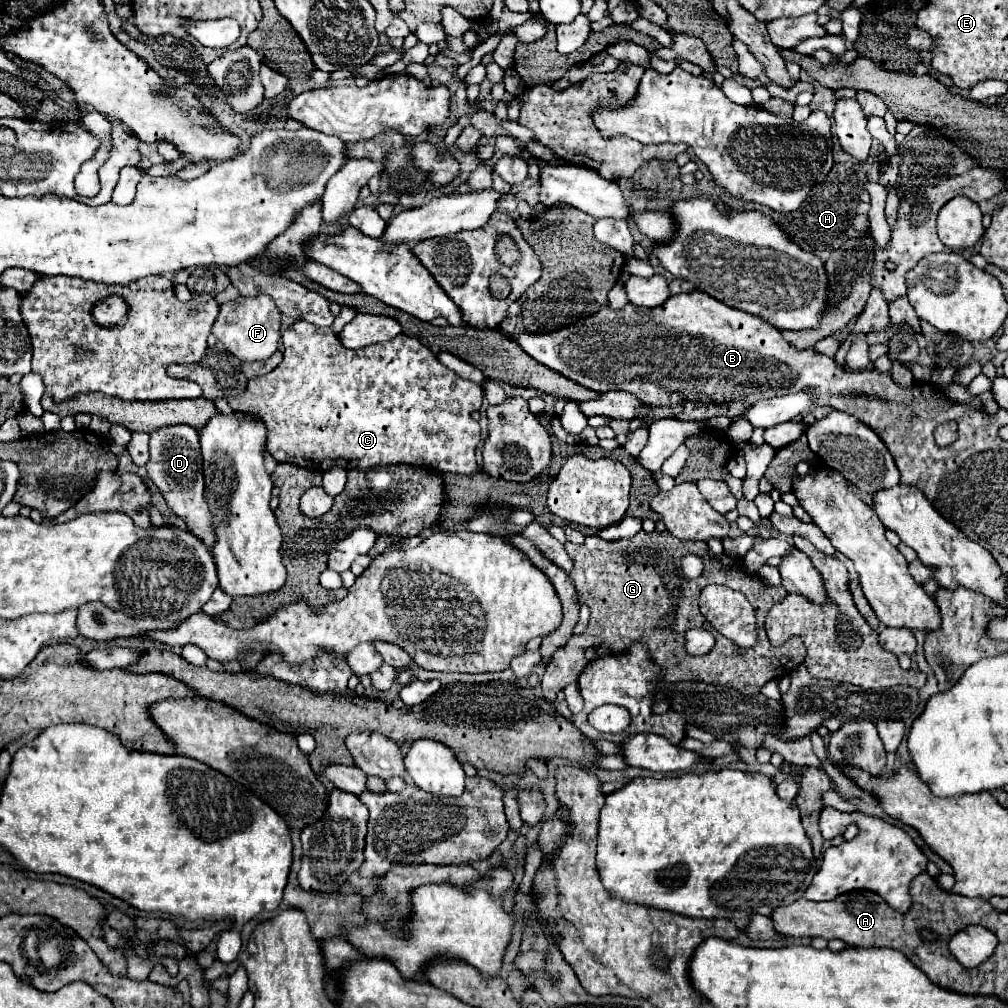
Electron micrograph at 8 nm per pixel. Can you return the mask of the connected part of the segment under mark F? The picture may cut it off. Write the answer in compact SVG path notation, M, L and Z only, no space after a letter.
M269 295L257 297L239 297L221 307L215 323L213 335L223 343L223 347L235 355L239 361L265 361L279 347L279 329L281 329L281 313L275 307Z

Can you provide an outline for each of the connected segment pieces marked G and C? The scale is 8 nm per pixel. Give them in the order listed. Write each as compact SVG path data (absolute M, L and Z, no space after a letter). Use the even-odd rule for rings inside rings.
M639 531L631 539L617 541L605 541L599 535L589 535L581 545L567 541L565 551L573 559L569 577L575 585L577 601L591 609L591 619L587 629L581 635L573 635L545 667L541 687L543 697L549 701L555 701L559 691L577 681L587 665L585 649L595 645L607 645L611 651L621 653L633 641L641 641L649 647L651 657L665 667L665 679L671 679L671 683L715 683L715 687L733 687L743 695L757 695L765 681L789 675L805 659L805 645L801 643L801 637L789 637L789 641L775 647L765 633L765 617L769 609L781 603L789 593L783 587L767 587L757 575L747 575L739 557L735 559L725 553L713 557L707 543L681 541L675 539L669 531ZM685 553L705 557L705 573L695 581L687 581L681 575L679 559ZM721 579L723 585L741 591L755 609L759 643L747 651L739 651L731 641L723 639L723 635L719 635L699 611L701 589L711 583L721 583ZM689 629L705 629L713 633L713 649L699 657L689 655L685 649L685 633Z
M297 321L291 327L287 327L283 331L281 339L283 339L283 345L285 345L283 361L271 373L251 379L245 395L241 395L239 399L231 399L231 403L229 403L235 411L253 413L265 423L267 433L269 433L267 449L279 463L293 463L293 465L301 465L301 467L315 469L315 471L327 471L329 467L333 467L333 463L341 465L343 469L371 469L371 467L379 467L379 465L409 463L409 465L417 465L417 467L431 467L431 469L443 471L443 473L461 473L461 475L479 473L475 449L477 449L481 437L479 437L479 423L475 423L471 419L471 411L481 407L483 389L477 383L467 383L465 379L461 379L459 375L449 371L445 365L441 365L437 361L437 357L427 347L423 347L417 339L411 339L411 337L401 333L401 335L393 337L391 341L373 343L373 345L367 345L367 347L355 351L355 349L347 349L339 341L339 335L333 333L333 329L319 329L319 327L313 327L307 321Z

